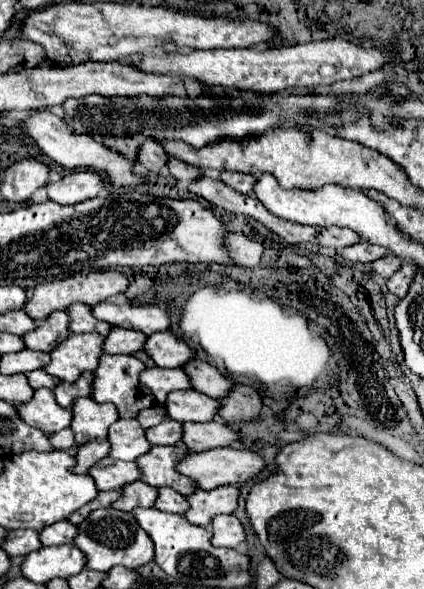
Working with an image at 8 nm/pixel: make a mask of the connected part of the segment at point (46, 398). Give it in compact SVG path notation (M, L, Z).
M40 388L34 392L34 398L26 404L18 406L18 412L22 420L46 434L60 432L70 426L72 422L72 412L66 408L60 408L56 404L56 398L52 396L52 390Z

